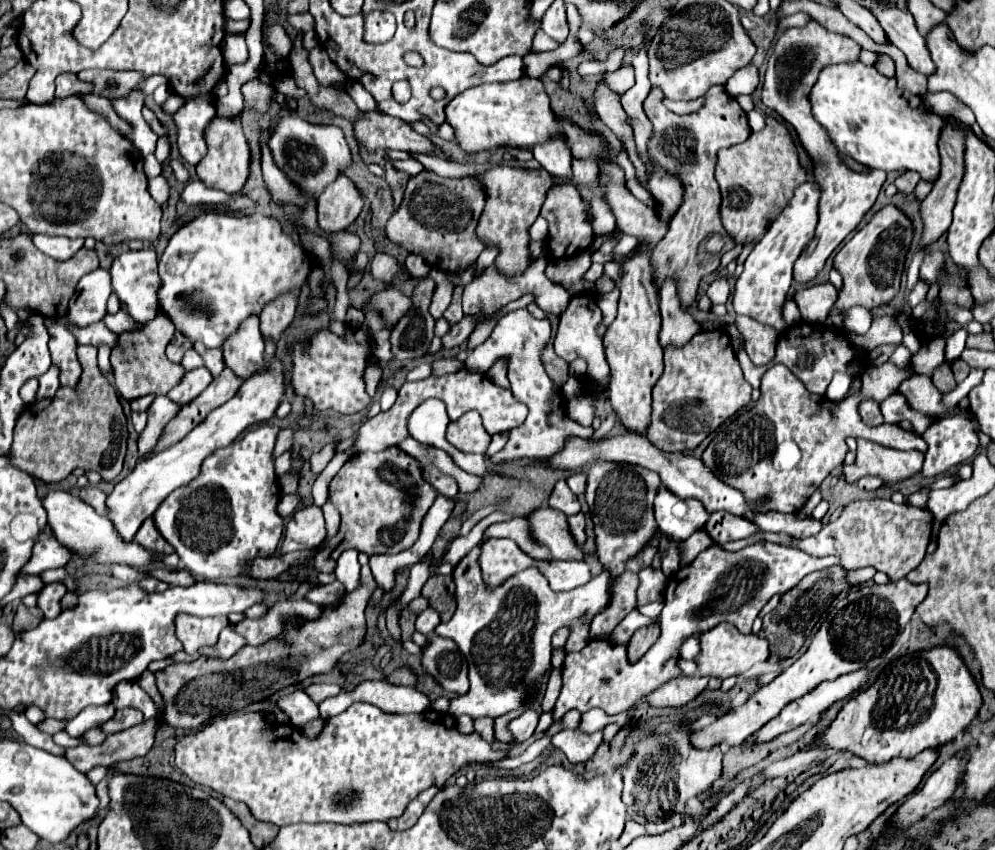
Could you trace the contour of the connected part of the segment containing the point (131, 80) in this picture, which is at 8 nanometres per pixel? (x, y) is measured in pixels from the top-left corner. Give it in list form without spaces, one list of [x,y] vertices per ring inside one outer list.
[[[84,71],[84,77],[80,77],[80,79],[94,81],[94,85],[96,85],[94,93],[100,97],[106,97],[106,99],[122,97],[134,87],[142,87],[146,95],[152,95],[154,89],[160,83],[164,83],[162,75],[152,75],[152,77],[144,79],[140,73],[132,73],[132,71]]]

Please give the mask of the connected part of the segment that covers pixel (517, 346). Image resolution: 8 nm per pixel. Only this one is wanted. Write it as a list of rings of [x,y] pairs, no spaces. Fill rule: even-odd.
[[[516,309],[500,317],[490,337],[482,345],[478,345],[464,363],[466,369],[474,373],[486,373],[494,365],[496,359],[506,359],[508,381],[514,391],[514,397],[522,401],[524,405],[528,405],[530,409],[526,421],[520,427],[510,431],[506,447],[490,459],[500,469],[500,473],[506,473],[510,477],[514,477],[516,469],[526,465],[528,461],[540,461],[540,459],[546,461],[552,455],[556,455],[564,447],[568,437],[588,439],[592,435],[592,427],[580,427],[578,423],[562,415],[564,411],[562,395],[554,389],[554,383],[550,381],[540,361],[540,349],[548,343],[548,339],[550,339],[550,321],[538,321],[526,309]]]

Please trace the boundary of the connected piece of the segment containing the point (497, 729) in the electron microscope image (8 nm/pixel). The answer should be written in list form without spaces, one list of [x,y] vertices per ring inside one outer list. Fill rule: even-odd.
[[[512,711],[512,713],[506,713],[506,715],[494,719],[494,737],[496,737],[496,741],[500,741],[500,743],[512,743],[512,735],[508,731],[508,723],[514,717],[518,717],[518,711]]]

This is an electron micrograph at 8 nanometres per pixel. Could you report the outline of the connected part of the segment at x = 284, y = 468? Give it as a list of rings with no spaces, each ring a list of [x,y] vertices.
[[[288,450],[286,451],[284,454],[282,454],[281,456],[279,456],[275,462],[275,471],[277,476],[282,476],[284,474],[286,474],[288,471],[290,471],[291,469],[291,451]]]

